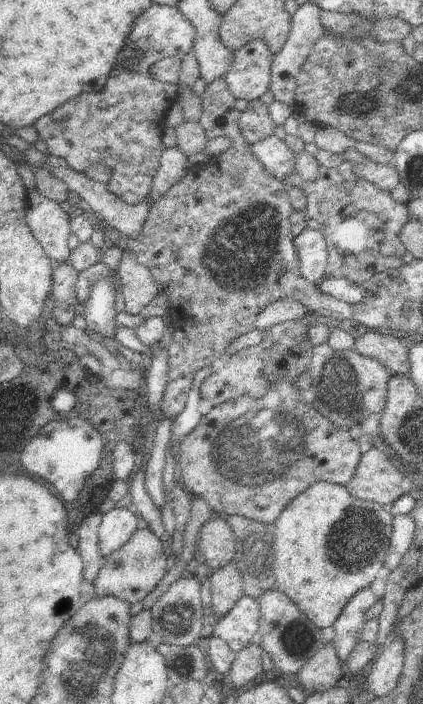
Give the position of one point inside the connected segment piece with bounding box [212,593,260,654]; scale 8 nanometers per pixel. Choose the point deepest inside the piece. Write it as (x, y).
(239, 627)

